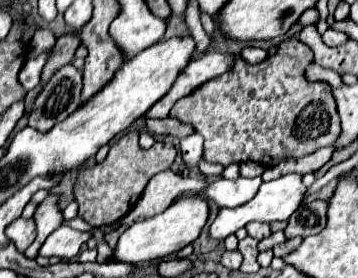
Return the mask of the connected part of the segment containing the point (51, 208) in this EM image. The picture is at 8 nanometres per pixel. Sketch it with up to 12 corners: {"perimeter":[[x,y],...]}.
{"perimeter":[[56,195],[40,203],[34,215],[38,235],[26,249],[30,259],[42,243],[62,225]]}

